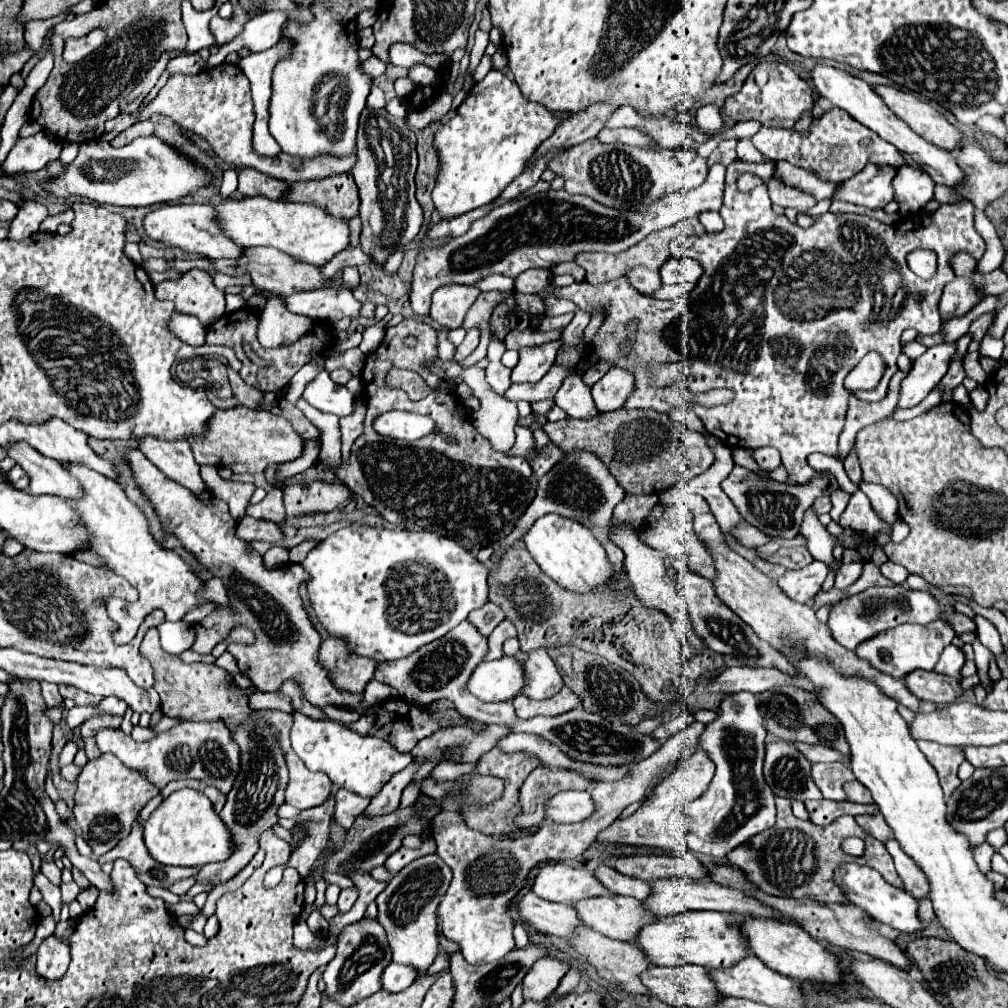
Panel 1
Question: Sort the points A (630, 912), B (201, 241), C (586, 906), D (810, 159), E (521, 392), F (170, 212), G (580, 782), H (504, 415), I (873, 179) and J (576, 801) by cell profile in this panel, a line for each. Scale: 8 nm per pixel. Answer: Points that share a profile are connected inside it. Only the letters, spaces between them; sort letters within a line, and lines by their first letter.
A C
B F
D
E
G
H
I
J

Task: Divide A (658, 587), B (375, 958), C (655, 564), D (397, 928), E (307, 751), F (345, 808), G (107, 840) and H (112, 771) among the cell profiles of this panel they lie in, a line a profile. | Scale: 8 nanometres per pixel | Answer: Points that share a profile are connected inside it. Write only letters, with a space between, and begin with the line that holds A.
A C
B
D
E
F
G H

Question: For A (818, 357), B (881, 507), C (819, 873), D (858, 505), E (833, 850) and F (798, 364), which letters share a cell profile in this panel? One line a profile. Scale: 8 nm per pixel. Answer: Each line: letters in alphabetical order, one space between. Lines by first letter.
A F
B
C E
D

